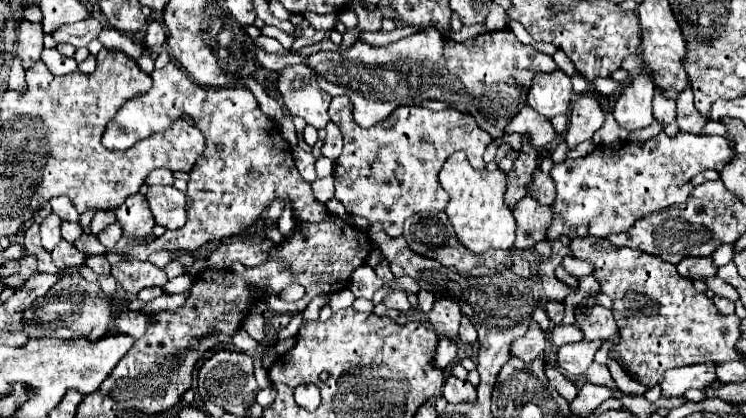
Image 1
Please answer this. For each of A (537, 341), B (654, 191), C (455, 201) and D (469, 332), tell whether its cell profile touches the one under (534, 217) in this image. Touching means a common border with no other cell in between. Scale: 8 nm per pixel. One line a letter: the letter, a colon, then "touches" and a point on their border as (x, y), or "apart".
A: apart
B: touches (549, 222)
C: touches (515, 227)
D: apart

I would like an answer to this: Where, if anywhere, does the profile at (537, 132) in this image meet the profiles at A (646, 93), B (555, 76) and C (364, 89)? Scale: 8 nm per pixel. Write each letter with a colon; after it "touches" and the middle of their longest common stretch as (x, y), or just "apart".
A: apart
B: touches (538, 112)
C: touches (514, 116)

